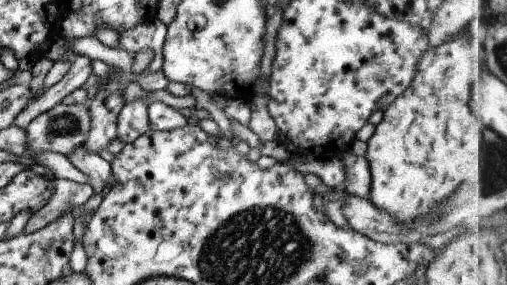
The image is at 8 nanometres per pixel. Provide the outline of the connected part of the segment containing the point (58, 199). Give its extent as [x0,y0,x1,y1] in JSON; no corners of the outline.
[22,179,93,234]

